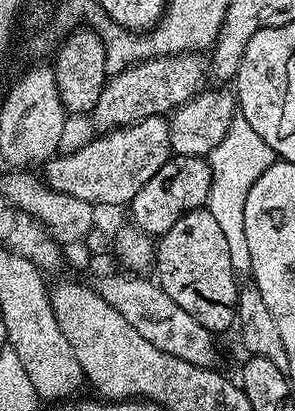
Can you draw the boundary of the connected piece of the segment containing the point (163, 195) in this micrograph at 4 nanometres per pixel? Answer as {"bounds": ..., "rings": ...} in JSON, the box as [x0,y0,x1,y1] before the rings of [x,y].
{"bounds":[129,155,211,236],"rings":[[[175,155],[168,159],[165,165],[161,165],[161,169],[157,169],[157,173],[153,173],[153,177],[149,177],[149,181],[145,181],[141,193],[137,193],[137,197],[131,200],[129,210],[135,214],[134,226],[149,236],[163,236],[173,225],[177,225],[177,221],[182,215],[200,210],[206,204],[210,197],[211,176],[211,166],[204,156]]]}

